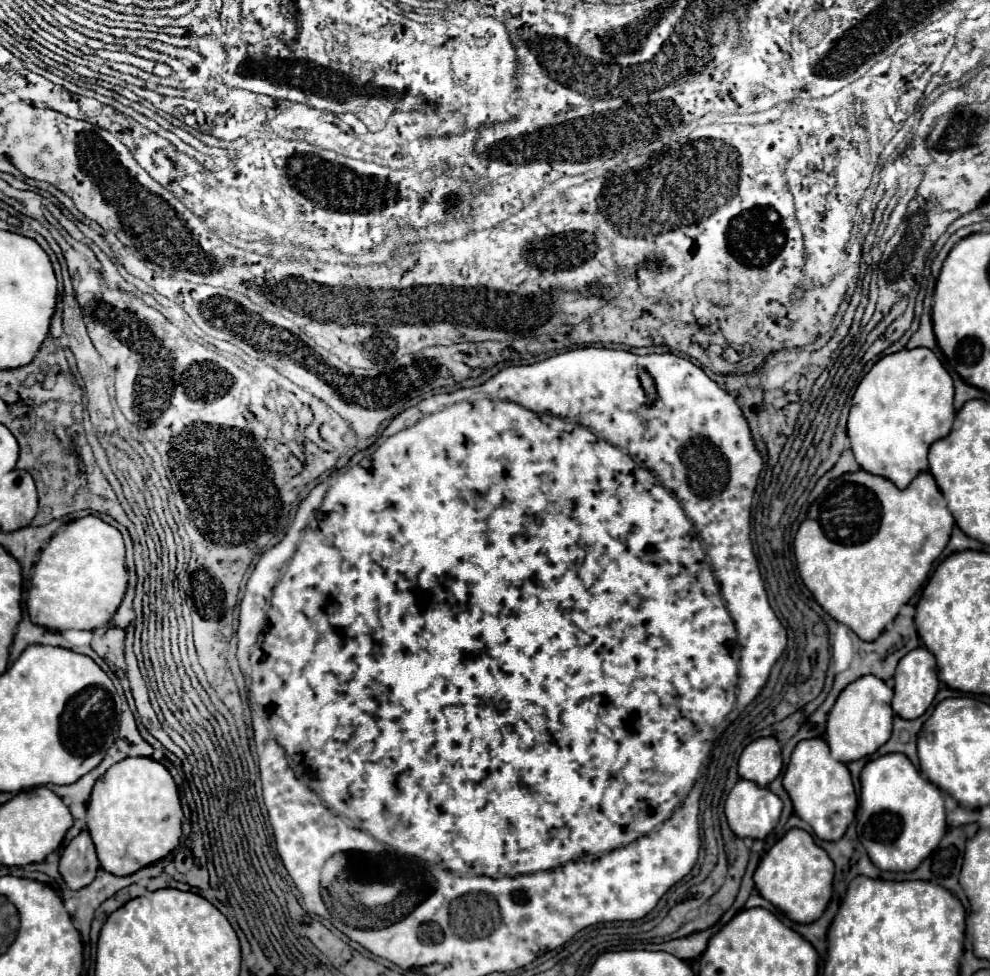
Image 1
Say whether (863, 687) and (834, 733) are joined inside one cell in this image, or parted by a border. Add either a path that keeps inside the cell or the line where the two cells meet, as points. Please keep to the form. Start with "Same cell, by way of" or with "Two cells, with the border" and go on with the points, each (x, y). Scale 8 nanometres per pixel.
Same cell, by way of (849, 711)

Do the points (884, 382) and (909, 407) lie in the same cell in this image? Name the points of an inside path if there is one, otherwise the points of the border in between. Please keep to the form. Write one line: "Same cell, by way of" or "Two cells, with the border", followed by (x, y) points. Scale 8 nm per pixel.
Same cell, by way of (890, 400)

